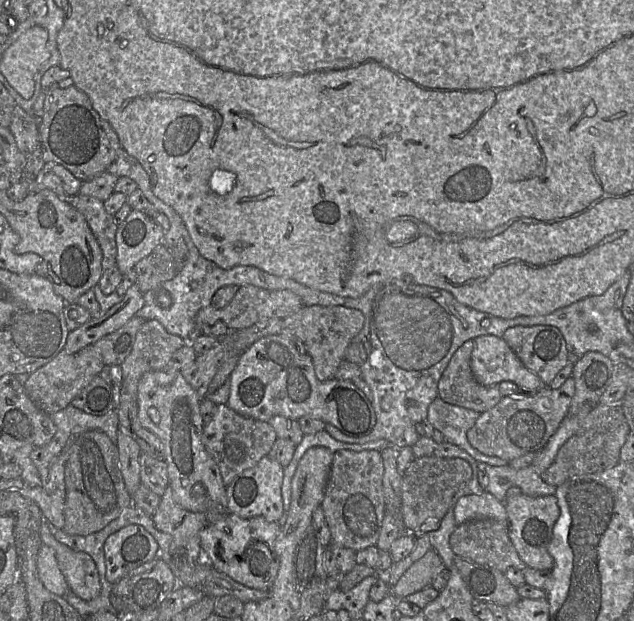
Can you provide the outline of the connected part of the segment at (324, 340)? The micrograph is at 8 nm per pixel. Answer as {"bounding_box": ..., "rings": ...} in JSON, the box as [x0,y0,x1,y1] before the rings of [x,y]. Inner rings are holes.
{"bounding_box":[283,306,364,381],"rings":[[[303,306],[298,312],[283,319],[283,336],[299,340],[310,355],[316,377],[321,381],[335,377],[339,365],[345,360],[346,350],[364,325],[361,311],[343,306]]]}

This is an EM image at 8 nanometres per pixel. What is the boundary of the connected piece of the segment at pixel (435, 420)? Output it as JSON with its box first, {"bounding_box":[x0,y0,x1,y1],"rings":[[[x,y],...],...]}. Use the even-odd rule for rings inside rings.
{"bounding_box":[427,398,510,467],"rings":[[[436,398],[428,407],[427,422],[445,437],[446,442],[466,451],[477,462],[494,467],[510,466],[498,457],[486,456],[473,448],[467,440],[467,431],[473,427],[480,413],[451,405]]]}

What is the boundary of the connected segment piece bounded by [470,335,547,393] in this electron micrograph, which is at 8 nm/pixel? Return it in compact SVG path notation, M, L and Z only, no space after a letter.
M485 335L474 339L470 367L476 381L484 386L498 386L501 382L509 381L515 383L523 393L534 393L547 387L523 365L508 344L497 336Z

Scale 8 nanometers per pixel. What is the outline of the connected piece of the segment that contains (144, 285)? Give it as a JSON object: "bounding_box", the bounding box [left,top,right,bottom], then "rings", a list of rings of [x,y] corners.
{"bounding_box":[124,244,180,308],"rings":[[[160,244],[124,276],[135,281],[142,293],[154,290],[156,303],[161,308],[168,308],[172,304],[172,298],[170,293],[162,288],[162,284],[174,278],[180,268],[171,250]]]}

